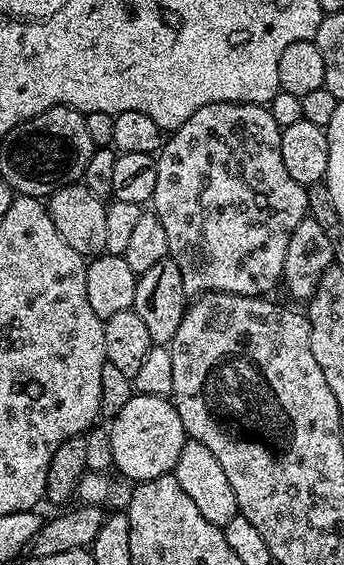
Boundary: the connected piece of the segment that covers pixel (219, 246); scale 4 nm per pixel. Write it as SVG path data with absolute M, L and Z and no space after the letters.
M238 101L231 103L207 103L207 107L199 107L187 123L168 134L156 154L157 170L155 171L155 195L151 202L152 212L157 214L159 223L163 223L163 231L167 231L167 247L169 256L179 263L179 272L183 274L183 287L186 294L200 295L202 293L238 293L248 297L260 297L272 294L272 289L278 288L283 271L283 259L287 259L287 243L291 243L291 231L299 227L299 223L307 216L306 186L295 183L291 175L287 175L287 167L283 167L283 155L279 155L279 139L281 126L275 123L268 107L263 105L244 105Z

